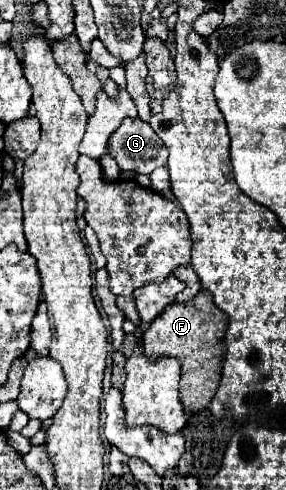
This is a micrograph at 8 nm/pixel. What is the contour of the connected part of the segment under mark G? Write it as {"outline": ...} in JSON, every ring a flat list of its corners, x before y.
{"outline":[[126,118,112,134,108,154,116,158,120,170,150,174,158,166,166,164,168,148,158,140,148,122,140,118]]}

